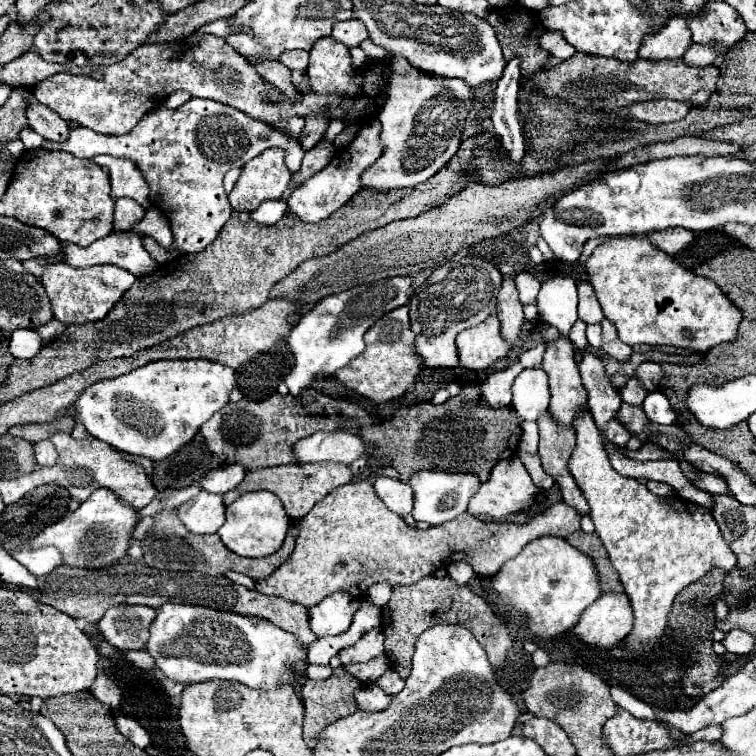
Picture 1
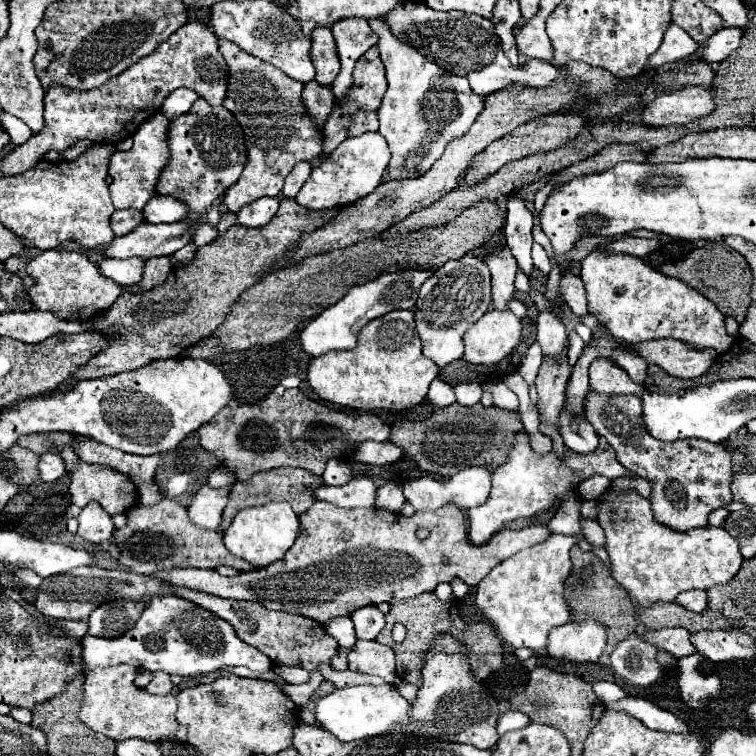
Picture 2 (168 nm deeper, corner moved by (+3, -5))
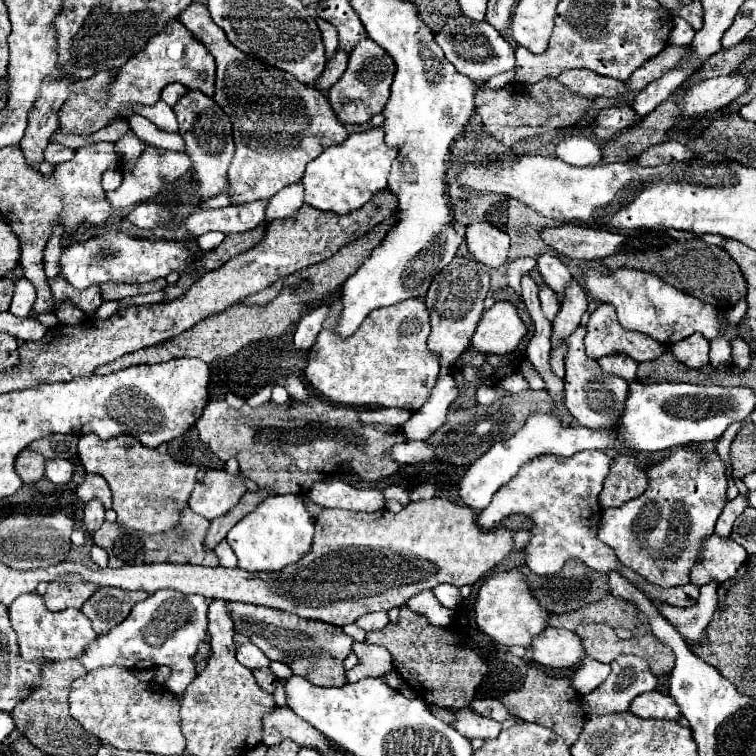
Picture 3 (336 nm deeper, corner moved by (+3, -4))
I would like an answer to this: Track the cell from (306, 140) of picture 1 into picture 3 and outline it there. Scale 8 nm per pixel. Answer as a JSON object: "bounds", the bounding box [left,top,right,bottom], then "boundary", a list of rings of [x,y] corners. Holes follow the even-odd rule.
{"bounds":[314,48,348,92],"boundary":[[[338,48],[336,56],[326,62],[326,68],[324,68],[324,72],[322,72],[322,76],[318,78],[318,82],[316,82],[314,88],[320,90],[320,92],[330,90],[330,88],[340,80],[340,76],[344,74],[346,62],[348,62],[348,56],[344,56],[344,52],[340,52],[340,48]]]}

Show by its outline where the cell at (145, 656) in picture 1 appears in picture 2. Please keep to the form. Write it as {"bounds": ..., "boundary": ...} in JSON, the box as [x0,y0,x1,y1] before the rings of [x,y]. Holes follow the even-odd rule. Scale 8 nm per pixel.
{"bounds":[80,665,178,741],"boundary":[[[116,665],[106,669],[94,669],[86,675],[84,681],[84,697],[80,707],[80,721],[88,725],[92,731],[104,733],[114,741],[124,739],[144,739],[144,741],[172,741],[176,739],[178,708],[176,696],[153,695],[143,688],[134,685],[136,667],[132,665]]]}

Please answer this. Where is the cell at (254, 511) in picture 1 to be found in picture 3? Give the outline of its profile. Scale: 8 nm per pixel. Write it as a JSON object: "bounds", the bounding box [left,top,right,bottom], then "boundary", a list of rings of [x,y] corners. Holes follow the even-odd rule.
{"bounds":[226,494,314,572],"boundary":[[[282,494],[282,496],[268,496],[266,500],[256,506],[248,516],[244,516],[226,536],[230,548],[238,558],[238,568],[248,572],[262,572],[262,570],[280,570],[296,560],[304,552],[308,552],[314,534],[314,518],[308,514],[302,496],[296,494]]]}

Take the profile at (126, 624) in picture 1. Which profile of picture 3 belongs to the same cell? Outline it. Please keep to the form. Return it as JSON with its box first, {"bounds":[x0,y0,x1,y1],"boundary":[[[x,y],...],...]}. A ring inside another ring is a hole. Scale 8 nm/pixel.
{"bounds":[82,588,148,634],"boundary":[[[100,588],[86,600],[86,604],[82,606],[82,612],[92,622],[92,628],[96,634],[106,634],[130,614],[134,604],[142,602],[146,596],[148,596],[146,592],[130,592],[122,588]]]}

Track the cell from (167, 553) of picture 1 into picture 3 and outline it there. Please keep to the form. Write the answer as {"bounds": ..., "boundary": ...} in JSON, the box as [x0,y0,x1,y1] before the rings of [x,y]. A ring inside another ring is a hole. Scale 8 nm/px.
{"bounds":[92,508,220,568],"boundary":[[[184,508],[184,514],[180,516],[180,522],[176,528],[168,532],[158,534],[146,534],[122,528],[120,524],[104,522],[102,528],[92,536],[94,544],[104,548],[110,556],[108,566],[110,568],[122,568],[122,566],[134,566],[134,564],[150,564],[150,562],[174,562],[174,564],[202,564],[202,566],[220,566],[220,560],[214,550],[206,548],[204,538],[208,532],[210,522],[198,514],[194,514],[190,508]]]}

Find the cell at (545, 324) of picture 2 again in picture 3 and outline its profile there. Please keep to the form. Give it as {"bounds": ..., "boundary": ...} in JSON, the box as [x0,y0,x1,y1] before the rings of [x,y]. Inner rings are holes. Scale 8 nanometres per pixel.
{"bounds":[540,286,560,322],"boundary":[[[544,286],[540,290],[540,304],[542,304],[542,312],[548,318],[548,322],[554,322],[558,310],[560,310],[560,302],[558,302],[558,296],[548,286]]]}

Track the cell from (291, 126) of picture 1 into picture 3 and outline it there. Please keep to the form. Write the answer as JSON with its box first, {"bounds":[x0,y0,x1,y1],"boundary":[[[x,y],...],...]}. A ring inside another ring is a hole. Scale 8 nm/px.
{"bounds":[178,4,348,202],"boundary":[[[192,4],[178,18],[216,58],[216,104],[230,116],[236,154],[228,168],[230,202],[270,200],[284,186],[302,180],[304,168],[328,146],[348,138],[346,128],[336,120],[328,98],[312,86],[298,82],[292,74],[268,66],[234,48],[222,28],[212,24],[204,4]]]}

